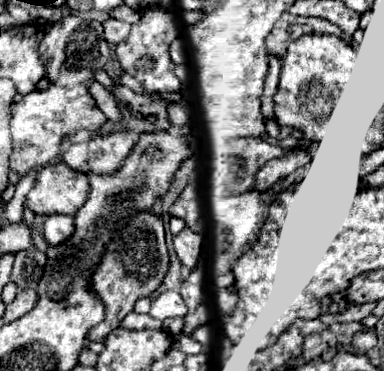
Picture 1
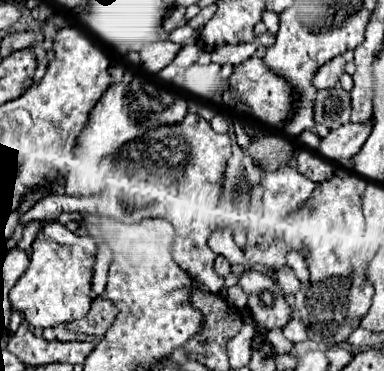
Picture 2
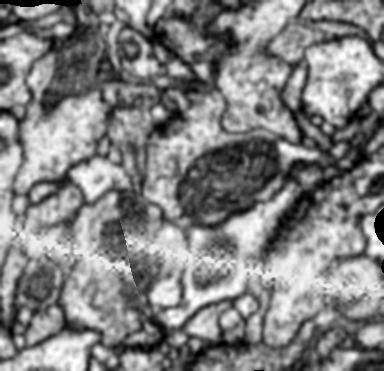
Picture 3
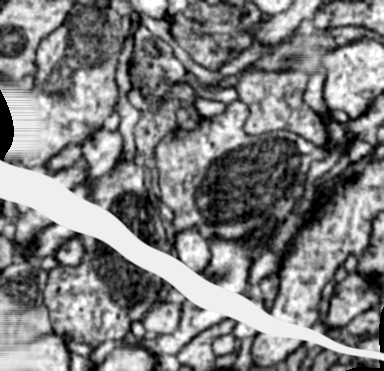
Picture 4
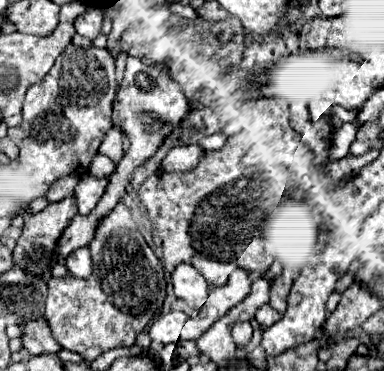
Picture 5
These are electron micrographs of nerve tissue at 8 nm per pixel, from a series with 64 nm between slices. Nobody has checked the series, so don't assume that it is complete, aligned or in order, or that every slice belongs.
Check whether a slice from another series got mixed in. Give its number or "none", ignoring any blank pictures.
none

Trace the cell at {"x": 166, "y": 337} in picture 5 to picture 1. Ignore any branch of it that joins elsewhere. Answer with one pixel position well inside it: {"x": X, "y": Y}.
{"x": 170, "y": 305}

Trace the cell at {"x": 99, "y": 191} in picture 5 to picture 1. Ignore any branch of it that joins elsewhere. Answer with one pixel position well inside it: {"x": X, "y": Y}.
{"x": 100, "y": 157}

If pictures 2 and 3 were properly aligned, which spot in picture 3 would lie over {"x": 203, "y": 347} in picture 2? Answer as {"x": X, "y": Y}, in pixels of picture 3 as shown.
{"x": 194, "y": 3}

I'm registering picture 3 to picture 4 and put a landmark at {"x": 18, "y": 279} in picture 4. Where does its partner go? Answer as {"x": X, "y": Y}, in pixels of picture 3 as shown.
{"x": 34, "y": 280}

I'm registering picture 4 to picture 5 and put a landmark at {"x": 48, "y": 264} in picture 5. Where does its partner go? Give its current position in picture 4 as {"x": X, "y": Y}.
{"x": 45, "y": 259}

